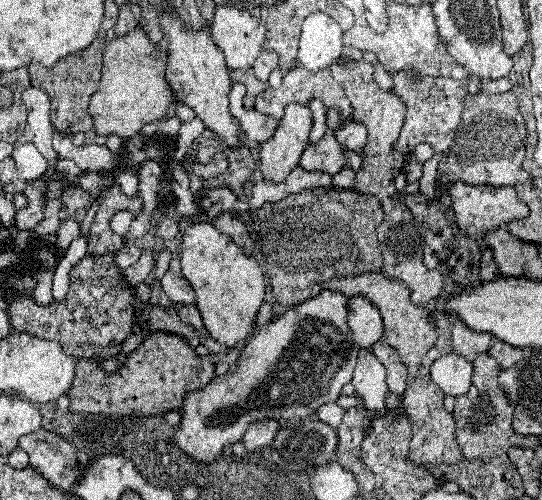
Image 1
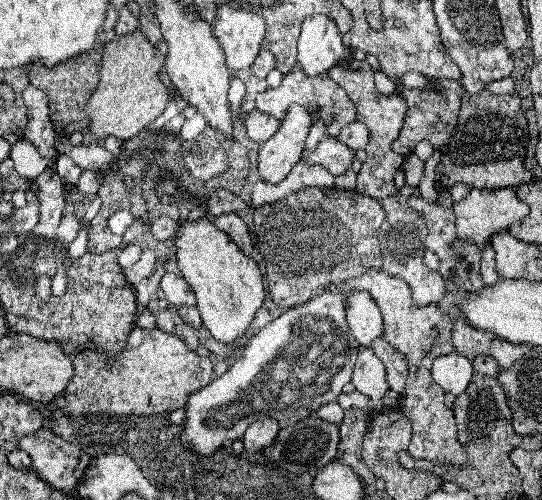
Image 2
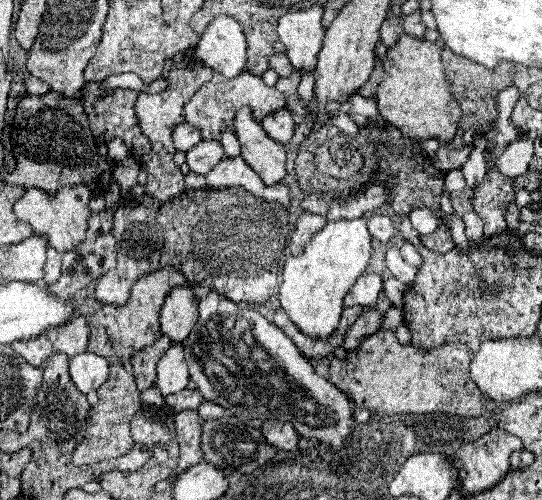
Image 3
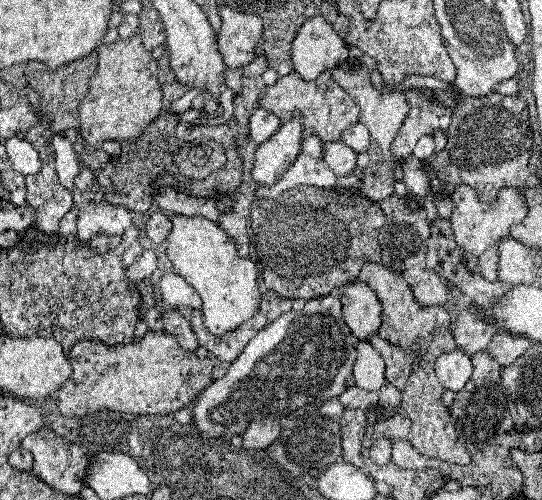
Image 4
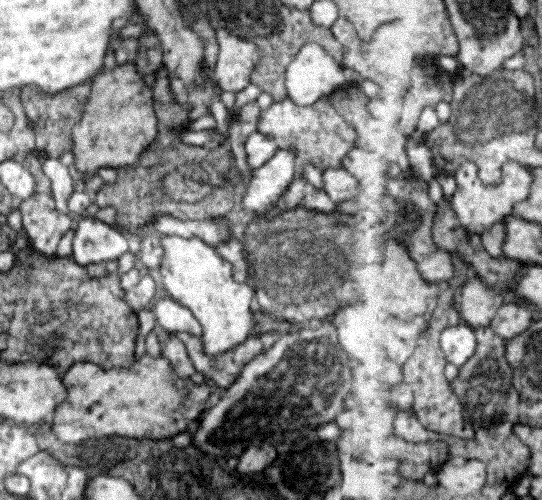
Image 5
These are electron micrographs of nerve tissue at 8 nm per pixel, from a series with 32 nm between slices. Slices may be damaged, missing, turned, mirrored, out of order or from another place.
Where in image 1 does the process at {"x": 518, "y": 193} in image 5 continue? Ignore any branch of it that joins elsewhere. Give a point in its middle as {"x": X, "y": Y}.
{"x": 479, "y": 209}

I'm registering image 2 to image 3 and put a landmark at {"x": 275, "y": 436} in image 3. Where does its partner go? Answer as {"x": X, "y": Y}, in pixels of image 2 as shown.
{"x": 266, "y": 436}

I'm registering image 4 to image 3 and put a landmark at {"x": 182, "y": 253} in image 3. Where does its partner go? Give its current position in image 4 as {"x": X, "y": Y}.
{"x": 359, "y": 253}

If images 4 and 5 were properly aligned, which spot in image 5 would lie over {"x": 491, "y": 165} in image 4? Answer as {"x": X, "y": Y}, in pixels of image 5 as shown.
{"x": 495, "y": 140}

